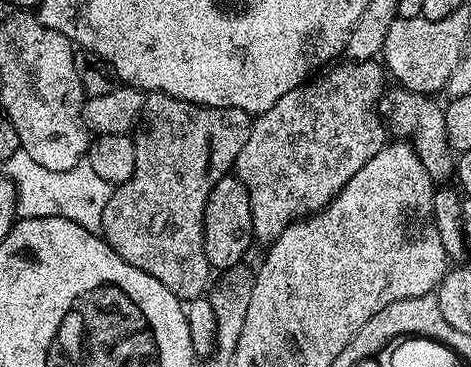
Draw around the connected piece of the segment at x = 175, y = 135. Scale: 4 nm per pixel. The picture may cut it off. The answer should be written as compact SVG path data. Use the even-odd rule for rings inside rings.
M149 92L143 97L143 113L139 115L133 136L137 166L133 166L133 178L112 191L105 205L101 235L114 252L129 262L129 266L137 266L137 270L153 274L161 286L177 297L202 297L212 283L213 269L209 258L205 258L203 241L205 206L213 186L217 186L217 182L234 169L237 154L241 154L241 146L245 146L245 138L249 138L252 119L252 113L245 110L210 108L178 100L164 92Z

